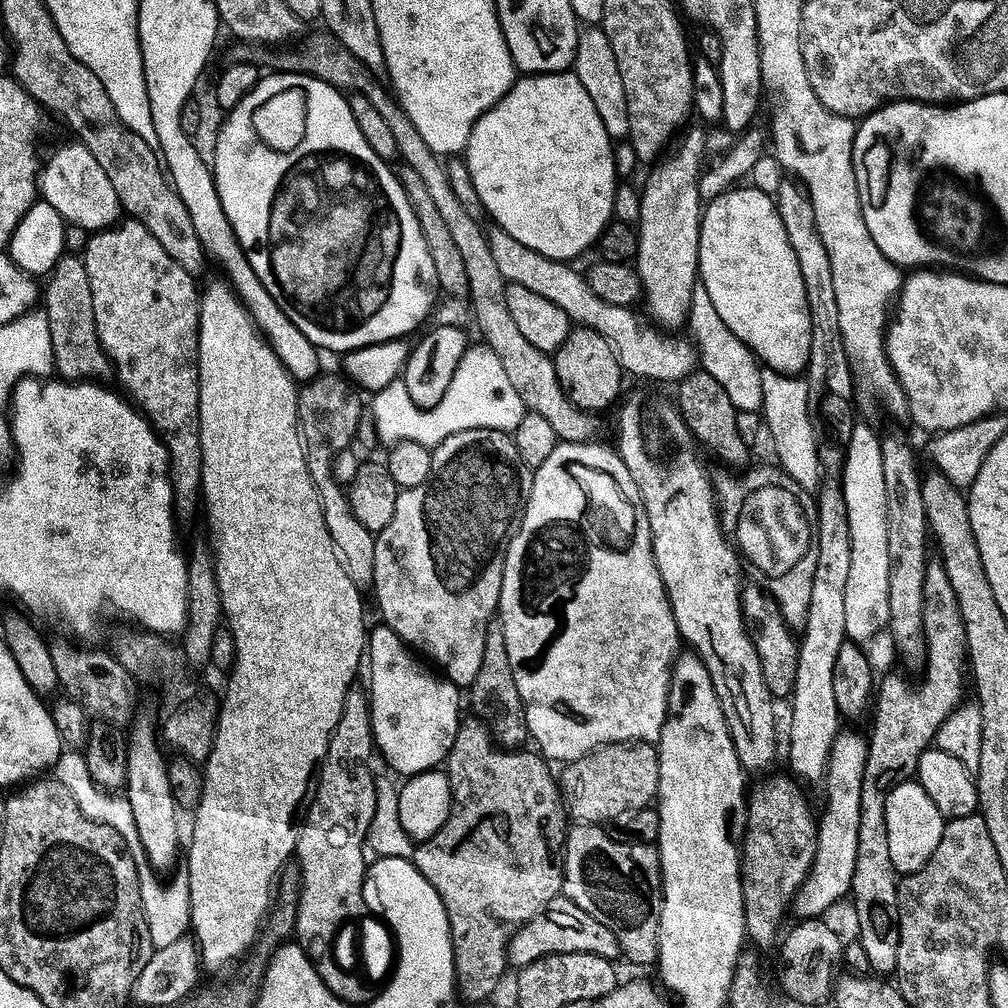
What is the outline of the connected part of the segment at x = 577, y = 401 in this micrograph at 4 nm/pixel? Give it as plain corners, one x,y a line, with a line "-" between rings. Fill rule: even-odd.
573,327
571,334
560,341
560,348
554,353
554,359
560,385
575,408
601,414
600,412
606,411
619,398
620,391
624,388
626,373
620,367
610,342
606,342
606,338
602,338
602,334
598,334
594,329

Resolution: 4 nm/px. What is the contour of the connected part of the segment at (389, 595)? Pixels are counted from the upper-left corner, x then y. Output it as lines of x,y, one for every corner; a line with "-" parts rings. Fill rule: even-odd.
466,430
462,434
454,434
446,438
432,453
432,476
422,486
406,488
401,491
398,498
398,510
394,510
394,518
386,530
376,536
376,549
374,550
374,570
371,583
376,584
376,604
384,615
383,623
390,630
404,640
404,643
415,650
421,657
429,656
447,679
451,680
461,690
471,689
472,683
478,678
478,669
482,666
482,654
486,654
486,638
488,626
493,623
500,606
502,582
504,581
504,567
508,557
508,547
516,536
524,518
526,507
526,468
521,463
519,448
515,439
509,433
498,430

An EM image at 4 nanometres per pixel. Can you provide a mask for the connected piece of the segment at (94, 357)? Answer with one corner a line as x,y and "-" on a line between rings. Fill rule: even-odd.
63,257
61,261
59,261
59,263
56,265
54,271
51,273
48,281
50,281
48,284
48,290
46,286
46,295
43,297
42,304
43,307
48,307
48,311
46,311
46,317
50,326
50,335
53,338
53,358
55,360
55,371
59,373
59,375
64,375
61,377
63,377
63,379
68,382
108,382
108,379
111,381
114,376
112,360
104,353
104,347
102,346
102,342
98,338
98,322
94,322
94,300
91,288
91,280
87,274
87,270
85,265
83,264
83,261
79,257

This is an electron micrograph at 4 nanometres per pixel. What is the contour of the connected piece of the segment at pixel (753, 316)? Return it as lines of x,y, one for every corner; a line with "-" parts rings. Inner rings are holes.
736,186
722,193
703,209
699,283
710,294
718,318
736,335
761,365
787,377
799,377
811,362
811,312
806,283
787,237
777,201
756,187

